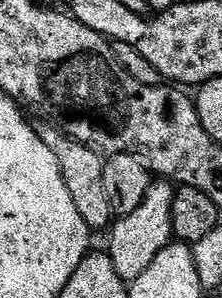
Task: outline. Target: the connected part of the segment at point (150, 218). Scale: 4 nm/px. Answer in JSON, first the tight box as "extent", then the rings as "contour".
{"extent":[108,183,175,282],"contour":[[[151,183],[144,202],[140,202],[140,206],[136,206],[136,210],[131,216],[122,216],[113,225],[112,231],[109,233],[111,236],[108,254],[116,266],[116,274],[120,274],[122,280],[129,282],[140,278],[140,274],[144,274],[144,270],[148,270],[148,266],[152,266],[156,254],[160,254],[160,250],[164,250],[172,243],[174,234],[172,206],[174,205],[175,191],[173,183]]]}

